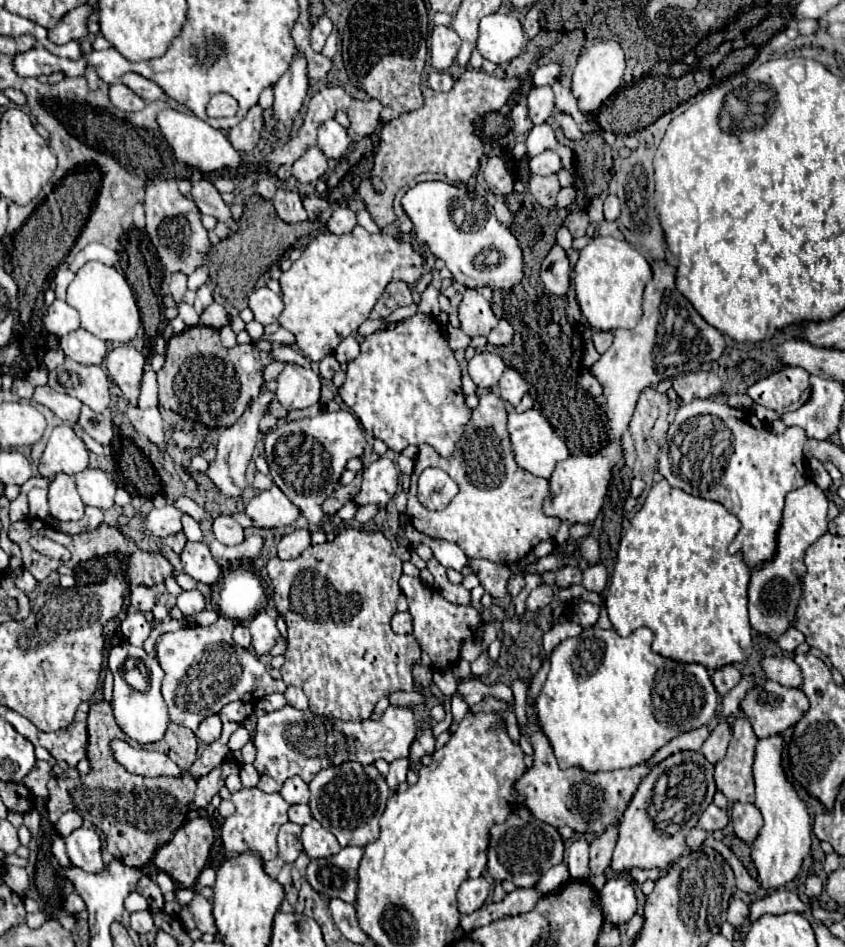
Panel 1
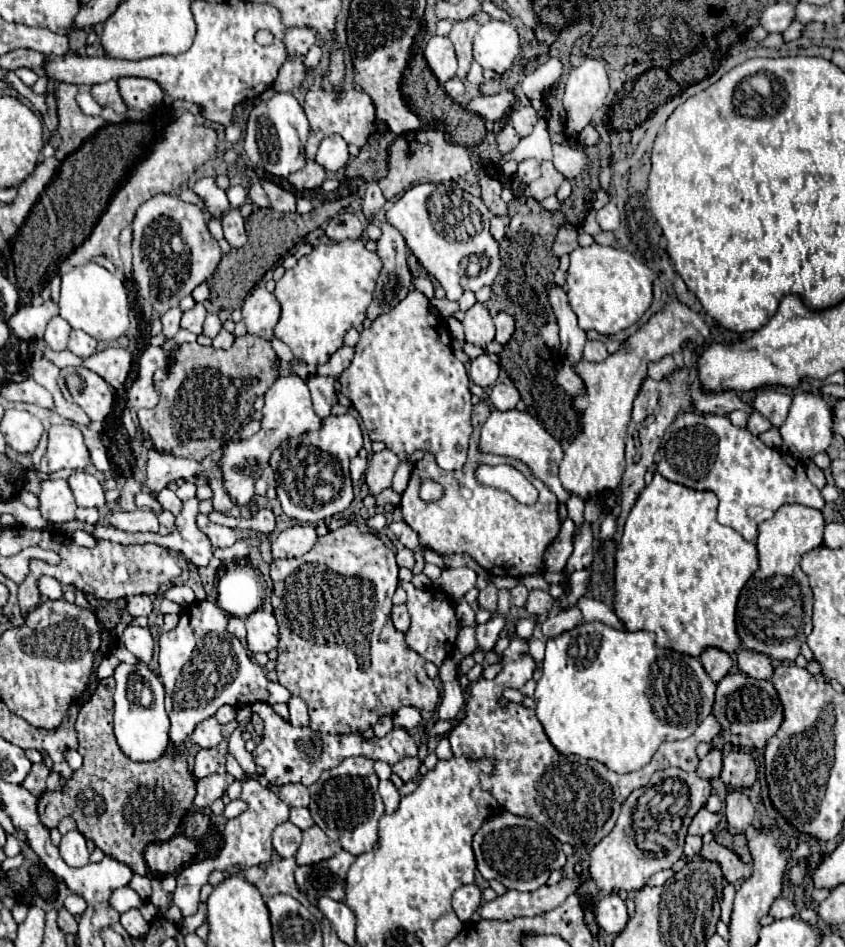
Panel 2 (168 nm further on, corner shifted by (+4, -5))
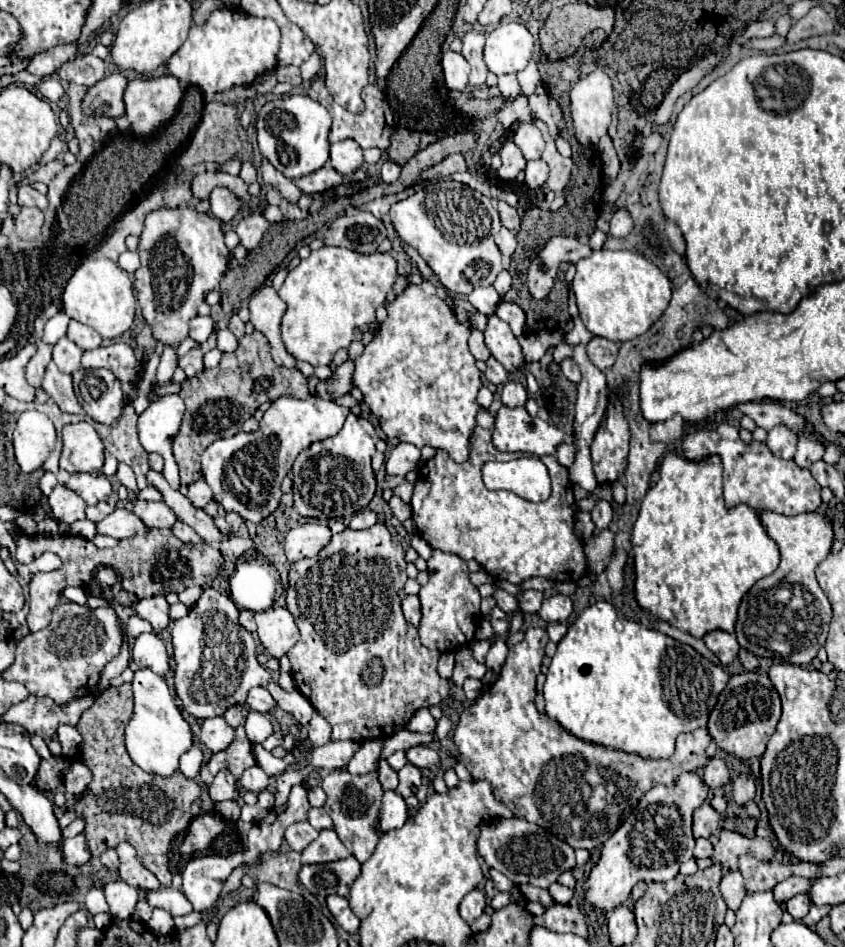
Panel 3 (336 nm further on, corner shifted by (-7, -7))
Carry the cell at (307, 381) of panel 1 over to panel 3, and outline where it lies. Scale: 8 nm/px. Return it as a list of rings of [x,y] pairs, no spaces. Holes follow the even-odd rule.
[[[280,396],[278,400],[274,400],[270,404],[270,408],[264,412],[262,420],[260,420],[260,430],[254,434],[246,434],[240,432],[232,438],[224,438],[224,440],[216,440],[214,444],[208,446],[208,450],[202,454],[202,474],[204,480],[208,482],[208,486],[214,492],[214,500],[222,504],[224,510],[232,510],[238,512],[244,520],[250,522],[260,522],[266,516],[270,516],[276,506],[280,504],[280,484],[284,480],[284,476],[290,472],[294,458],[312,442],[336,436],[348,416],[348,408],[336,406],[332,400],[322,400],[318,396],[308,396],[304,400],[294,398],[294,396]]]

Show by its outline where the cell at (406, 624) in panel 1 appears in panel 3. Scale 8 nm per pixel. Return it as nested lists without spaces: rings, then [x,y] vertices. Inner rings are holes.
[[[406,596],[402,602],[402,612],[404,612],[404,618],[408,624],[418,626],[418,622],[420,622],[420,600],[418,600],[418,596]]]

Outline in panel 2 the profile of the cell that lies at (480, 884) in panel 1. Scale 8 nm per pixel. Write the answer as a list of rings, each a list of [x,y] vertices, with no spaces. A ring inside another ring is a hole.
[[[467,884],[467,886],[461,886],[459,890],[455,890],[455,894],[453,894],[453,910],[455,910],[457,918],[461,922],[467,922],[471,918],[471,914],[475,910],[479,910],[481,900],[483,900],[481,890],[475,884]]]

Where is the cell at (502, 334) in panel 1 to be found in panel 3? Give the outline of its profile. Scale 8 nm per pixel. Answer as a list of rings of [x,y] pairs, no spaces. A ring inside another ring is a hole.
[[[502,302],[502,304],[498,304],[496,314],[498,314],[504,322],[510,324],[510,328],[512,328],[512,332],[514,332],[516,338],[522,334],[524,324],[526,324],[526,316],[524,316],[524,312],[522,312],[522,308],[520,308],[518,304]]]

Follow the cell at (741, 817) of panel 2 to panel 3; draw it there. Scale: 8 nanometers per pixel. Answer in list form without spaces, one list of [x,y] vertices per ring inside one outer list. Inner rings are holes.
[[[740,774],[734,784],[732,784],[732,798],[738,806],[744,806],[748,802],[754,800],[754,794],[756,794],[756,786],[754,786],[754,780],[748,776],[748,774]]]

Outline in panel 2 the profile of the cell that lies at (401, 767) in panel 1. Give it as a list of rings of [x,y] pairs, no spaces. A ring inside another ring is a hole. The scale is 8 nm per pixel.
[[[381,780],[379,782],[379,796],[383,798],[383,804],[385,804],[385,812],[387,814],[393,814],[399,808],[399,792],[393,786],[391,780]]]

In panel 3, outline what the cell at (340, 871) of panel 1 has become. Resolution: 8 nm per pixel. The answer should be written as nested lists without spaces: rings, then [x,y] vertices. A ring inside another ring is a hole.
[[[348,856],[344,860],[328,862],[328,864],[314,864],[314,866],[302,866],[300,870],[300,882],[304,888],[308,888],[314,896],[348,896],[350,886],[360,876],[360,862],[354,856]]]

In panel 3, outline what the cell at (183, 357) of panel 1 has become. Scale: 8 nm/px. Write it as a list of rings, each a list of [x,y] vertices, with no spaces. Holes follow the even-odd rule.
[[[260,332],[240,338],[238,348],[230,354],[222,354],[222,360],[216,368],[202,370],[194,378],[186,378],[180,390],[186,412],[178,436],[174,436],[172,440],[172,452],[180,468],[182,486],[190,486],[194,480],[202,478],[200,456],[214,440],[230,438],[242,432],[238,430],[238,422],[248,420],[262,402],[272,402],[282,394],[306,398],[310,394],[306,376],[296,368],[278,366],[270,356],[266,336],[262,336]]]

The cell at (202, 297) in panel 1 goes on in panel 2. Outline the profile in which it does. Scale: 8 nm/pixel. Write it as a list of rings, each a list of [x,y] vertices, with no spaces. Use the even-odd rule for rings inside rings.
[[[197,304],[193,310],[185,312],[183,318],[181,318],[181,328],[193,332],[193,334],[201,334],[201,328],[203,328],[203,320],[207,316],[207,310],[203,304]]]

